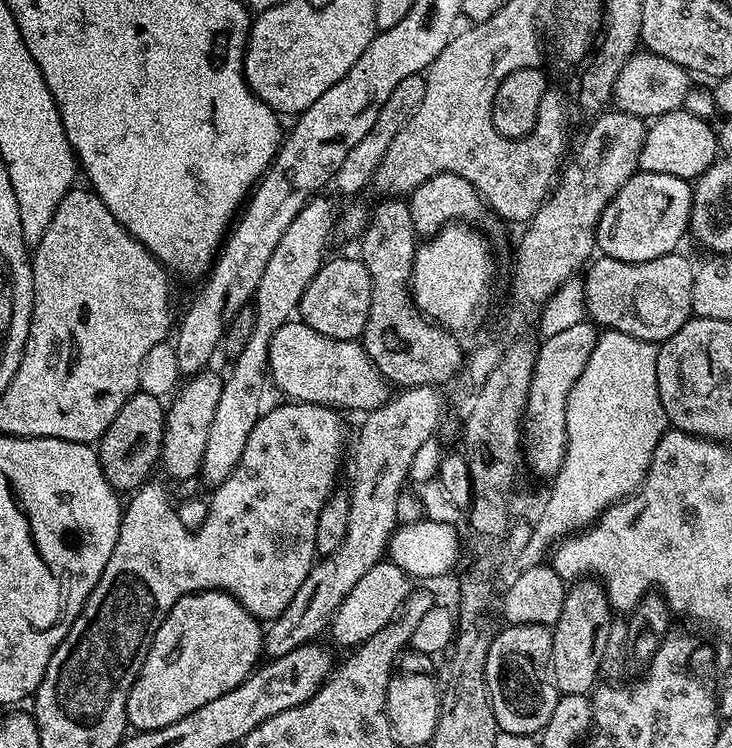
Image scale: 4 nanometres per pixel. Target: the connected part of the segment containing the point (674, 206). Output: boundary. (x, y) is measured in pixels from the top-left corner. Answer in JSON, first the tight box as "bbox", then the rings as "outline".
{"bbox":[596,171,692,263],"outline":[[[637,171],[623,184],[616,197],[600,215],[596,227],[596,247],[604,256],[626,263],[644,263],[675,253],[680,239],[689,231],[688,213],[692,210],[689,181],[674,174]]]}

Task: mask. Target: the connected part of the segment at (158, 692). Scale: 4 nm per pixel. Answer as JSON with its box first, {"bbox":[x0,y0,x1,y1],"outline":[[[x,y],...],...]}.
{"bbox":[126,590,264,732],"outline":[[[219,590],[191,592],[182,596],[180,601],[166,614],[166,618],[152,635],[152,645],[140,667],[138,678],[126,698],[126,714],[133,729],[145,732],[170,726],[178,718],[186,718],[198,706],[206,706],[223,692],[229,692],[239,686],[257,667],[264,651],[264,633],[261,621],[240,605],[235,596]]]}

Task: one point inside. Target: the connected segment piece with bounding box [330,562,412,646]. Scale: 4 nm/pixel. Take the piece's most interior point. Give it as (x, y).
(380, 593)

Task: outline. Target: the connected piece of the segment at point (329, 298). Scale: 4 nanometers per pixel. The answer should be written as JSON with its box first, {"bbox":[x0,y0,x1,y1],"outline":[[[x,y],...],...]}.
{"bbox":[299,256,372,341],"outline":[[[340,256],[337,260],[325,259],[316,277],[305,288],[301,296],[299,319],[310,325],[318,334],[329,336],[335,340],[359,341],[364,334],[366,318],[372,311],[372,276],[366,270],[364,261],[359,258],[351,260],[348,256]]]}

